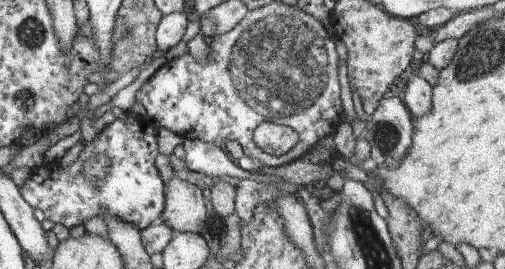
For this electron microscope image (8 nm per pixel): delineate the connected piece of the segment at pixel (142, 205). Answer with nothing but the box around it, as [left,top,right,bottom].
[20,112,166,230]

